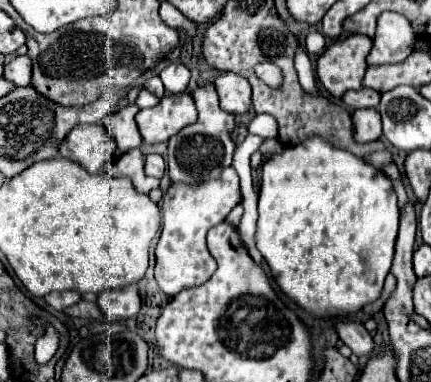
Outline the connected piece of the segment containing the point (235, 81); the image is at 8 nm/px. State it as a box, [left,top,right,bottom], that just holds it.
[215,72,251,116]

